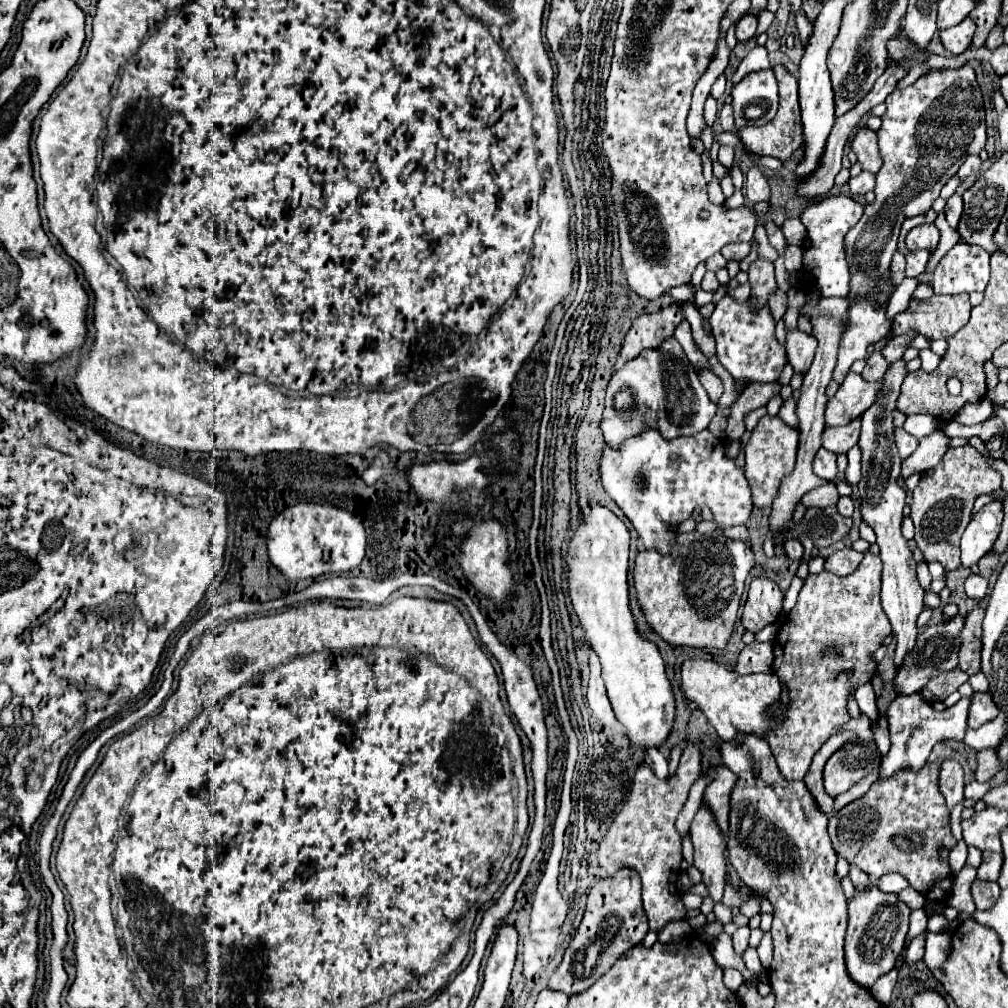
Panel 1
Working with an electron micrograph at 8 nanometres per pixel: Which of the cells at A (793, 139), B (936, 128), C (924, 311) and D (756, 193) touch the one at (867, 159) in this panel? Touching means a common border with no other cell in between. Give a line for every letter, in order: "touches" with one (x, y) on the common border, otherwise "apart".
A: apart
B: touches (879, 153)
C: apart
D: apart

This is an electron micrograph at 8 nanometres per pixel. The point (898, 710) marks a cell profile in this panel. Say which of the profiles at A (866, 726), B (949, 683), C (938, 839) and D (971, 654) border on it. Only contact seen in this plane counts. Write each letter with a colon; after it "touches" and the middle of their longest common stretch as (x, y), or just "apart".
A: apart
B: touches (924, 698)
C: touches (905, 769)
D: apart

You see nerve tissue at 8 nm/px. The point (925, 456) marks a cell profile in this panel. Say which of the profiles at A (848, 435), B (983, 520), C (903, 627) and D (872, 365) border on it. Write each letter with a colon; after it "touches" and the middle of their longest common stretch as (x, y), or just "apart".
A: apart
B: apart
C: touches (901, 467)
D: apart

